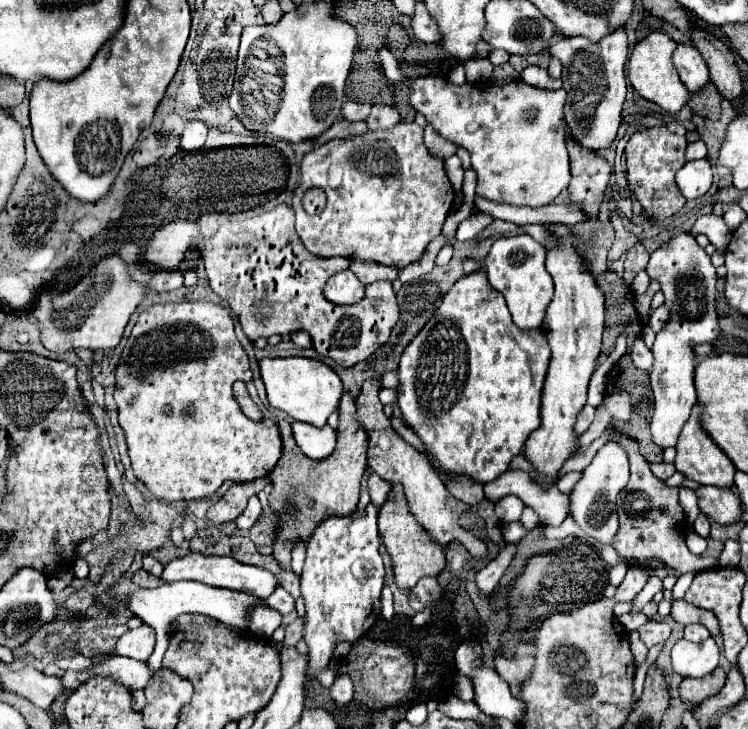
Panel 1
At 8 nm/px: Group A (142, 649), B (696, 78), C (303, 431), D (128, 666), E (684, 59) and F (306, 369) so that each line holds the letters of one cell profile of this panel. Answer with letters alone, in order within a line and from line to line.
A
B E
C
D
F

